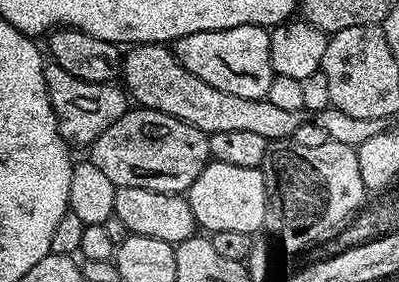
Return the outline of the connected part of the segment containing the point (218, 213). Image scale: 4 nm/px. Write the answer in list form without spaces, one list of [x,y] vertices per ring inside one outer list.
[[[211,160],[201,174],[197,174],[185,195],[193,210],[196,225],[207,234],[221,230],[241,230],[255,234],[267,220],[269,189],[264,173],[259,168],[229,166],[229,162]]]

